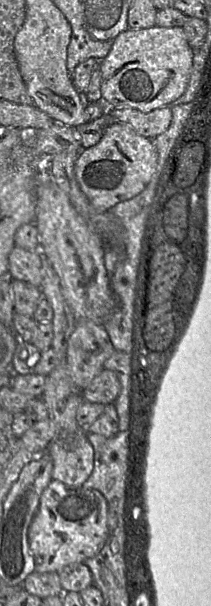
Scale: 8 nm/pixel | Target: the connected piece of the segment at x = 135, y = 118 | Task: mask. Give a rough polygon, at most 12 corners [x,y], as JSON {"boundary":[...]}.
{"boundary":[[171,107],[111,109],[114,120],[153,139],[172,120]]}

